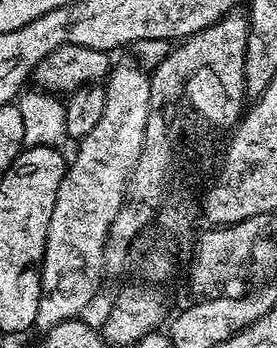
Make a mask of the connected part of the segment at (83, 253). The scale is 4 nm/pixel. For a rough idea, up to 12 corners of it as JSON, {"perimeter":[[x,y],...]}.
{"perimeter":[[116,62],[45,241],[35,327],[82,316],[145,145],[148,72]]}

